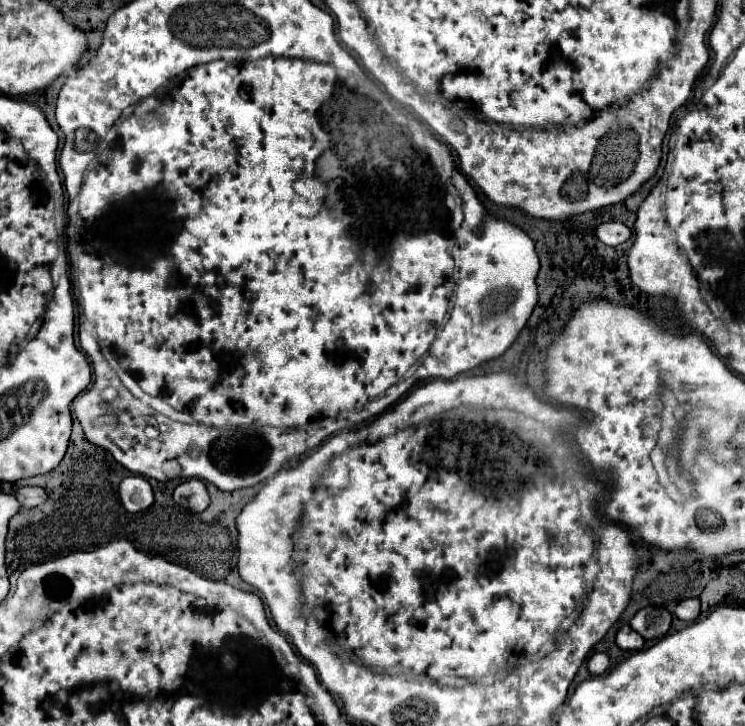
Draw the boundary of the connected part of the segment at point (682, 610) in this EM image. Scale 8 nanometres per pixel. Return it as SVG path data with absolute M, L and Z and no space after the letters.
M688 598L688 600L682 600L678 606L676 606L676 618L684 620L684 622L694 622L700 614L700 600L698 598Z

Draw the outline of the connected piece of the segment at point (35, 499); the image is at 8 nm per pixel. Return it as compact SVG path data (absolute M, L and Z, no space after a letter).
M24 486L24 488L16 490L14 496L20 500L22 506L28 506L28 508L44 504L48 500L48 492L44 488L36 488L36 486Z

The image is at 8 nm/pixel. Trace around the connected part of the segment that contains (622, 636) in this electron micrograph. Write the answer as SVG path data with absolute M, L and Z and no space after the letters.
M624 624L616 634L616 644L622 650L640 650L644 646L644 638L636 630L632 630L628 624Z

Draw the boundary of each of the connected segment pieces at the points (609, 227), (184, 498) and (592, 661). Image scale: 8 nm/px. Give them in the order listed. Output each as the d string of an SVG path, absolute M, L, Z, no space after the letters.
M606 222L606 224L600 224L596 228L596 236L600 242L604 242L606 246L618 246L622 242L626 242L630 238L630 228L620 224L620 222Z
M190 478L174 488L174 502L190 512L204 512L210 504L210 498L204 482Z
M594 652L594 654L588 658L588 670L590 670L590 674L600 676L600 674L604 674L608 668L610 668L610 658L608 658L608 654L604 654L604 652Z

